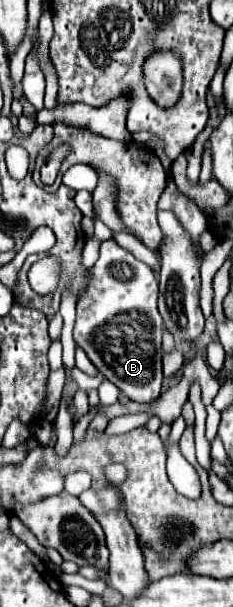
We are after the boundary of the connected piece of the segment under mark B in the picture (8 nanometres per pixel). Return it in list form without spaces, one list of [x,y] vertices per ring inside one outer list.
[[[115,239],[103,241],[99,259],[91,267],[89,289],[77,303],[75,343],[123,395],[137,403],[149,403],[161,395],[163,385],[161,335],[163,319],[157,311],[157,279],[153,271],[119,247]]]

